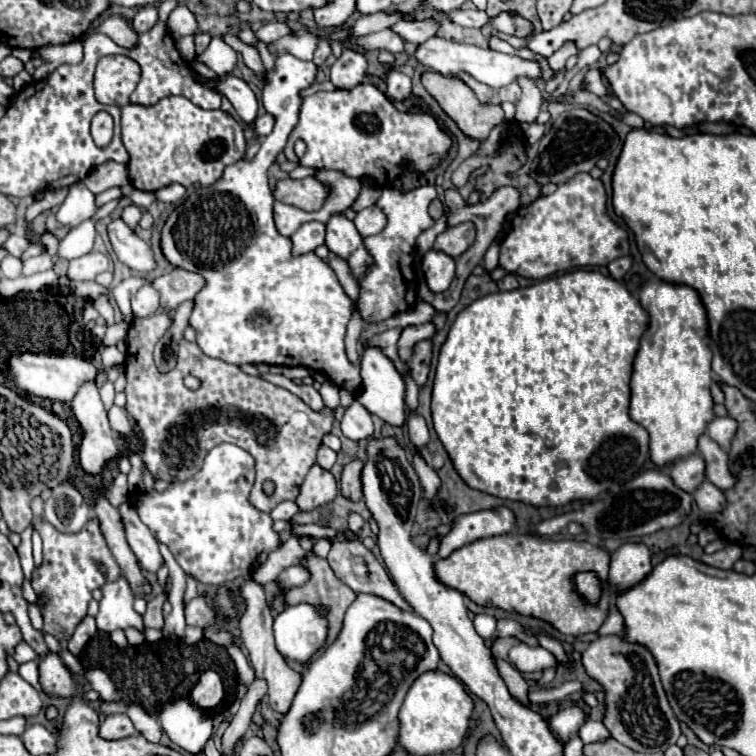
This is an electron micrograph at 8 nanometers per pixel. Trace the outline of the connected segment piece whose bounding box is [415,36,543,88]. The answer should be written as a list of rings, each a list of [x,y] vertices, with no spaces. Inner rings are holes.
[[[433,36],[427,42],[423,42],[421,46],[417,46],[415,56],[421,64],[433,66],[443,76],[457,76],[459,72],[467,72],[475,80],[479,80],[487,86],[493,86],[493,88],[513,84],[513,82],[517,82],[517,78],[523,78],[523,76],[537,78],[537,80],[543,78],[543,70],[541,70],[539,62],[523,60],[523,58],[511,56],[511,54],[499,54],[499,52],[493,52],[493,50],[481,50],[481,48],[475,48],[475,46],[455,44],[455,42],[449,42],[445,38],[439,38],[439,36]]]

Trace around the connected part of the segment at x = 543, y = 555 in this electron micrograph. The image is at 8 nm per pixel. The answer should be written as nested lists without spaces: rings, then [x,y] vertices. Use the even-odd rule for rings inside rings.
[[[501,534],[501,536],[491,536],[491,538],[481,538],[473,544],[467,544],[465,548],[459,548],[445,560],[435,562],[435,572],[437,578],[459,592],[463,592],[467,598],[481,606],[495,606],[503,608],[507,612],[517,612],[523,616],[535,616],[551,626],[555,626],[563,634],[573,634],[581,636],[587,632],[597,632],[599,626],[605,622],[609,614],[609,558],[611,554],[585,540],[553,540],[553,538],[543,538],[539,534]],[[577,572],[593,572],[601,580],[601,598],[597,604],[587,602],[583,596],[577,594],[575,590],[575,574]]]

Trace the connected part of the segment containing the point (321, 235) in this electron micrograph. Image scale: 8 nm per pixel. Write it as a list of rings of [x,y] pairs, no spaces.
[[[307,222],[307,224],[303,224],[291,236],[291,242],[293,242],[293,254],[295,256],[313,252],[317,246],[325,244],[325,224],[321,224],[321,222]]]

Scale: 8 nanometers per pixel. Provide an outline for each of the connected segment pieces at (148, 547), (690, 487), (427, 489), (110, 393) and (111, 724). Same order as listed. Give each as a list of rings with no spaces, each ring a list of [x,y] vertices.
[[[127,500],[119,506],[119,512],[123,514],[125,522],[125,534],[131,550],[135,552],[137,560],[141,562],[143,570],[147,572],[157,572],[163,566],[163,556],[159,552],[159,544],[149,532],[149,528],[139,520],[133,504]]]
[[[689,454],[687,458],[673,462],[669,476],[683,492],[693,492],[701,482],[705,482],[705,462],[697,454]]]
[[[415,454],[413,464],[415,464],[415,472],[417,472],[417,476],[419,476],[421,488],[423,488],[423,498],[425,498],[425,500],[431,500],[431,498],[437,494],[437,490],[441,488],[441,480],[439,480],[437,472],[423,462],[421,454]]]
[[[107,380],[107,382],[103,382],[101,384],[101,388],[99,388],[99,394],[101,394],[101,400],[103,400],[103,404],[105,404],[105,408],[109,410],[111,406],[113,406],[113,398],[115,398],[115,390],[113,390],[113,384]]]
[[[113,714],[113,716],[107,716],[105,722],[101,724],[101,738],[105,740],[119,740],[119,738],[127,738],[133,734],[133,722],[129,720],[127,714]]]

